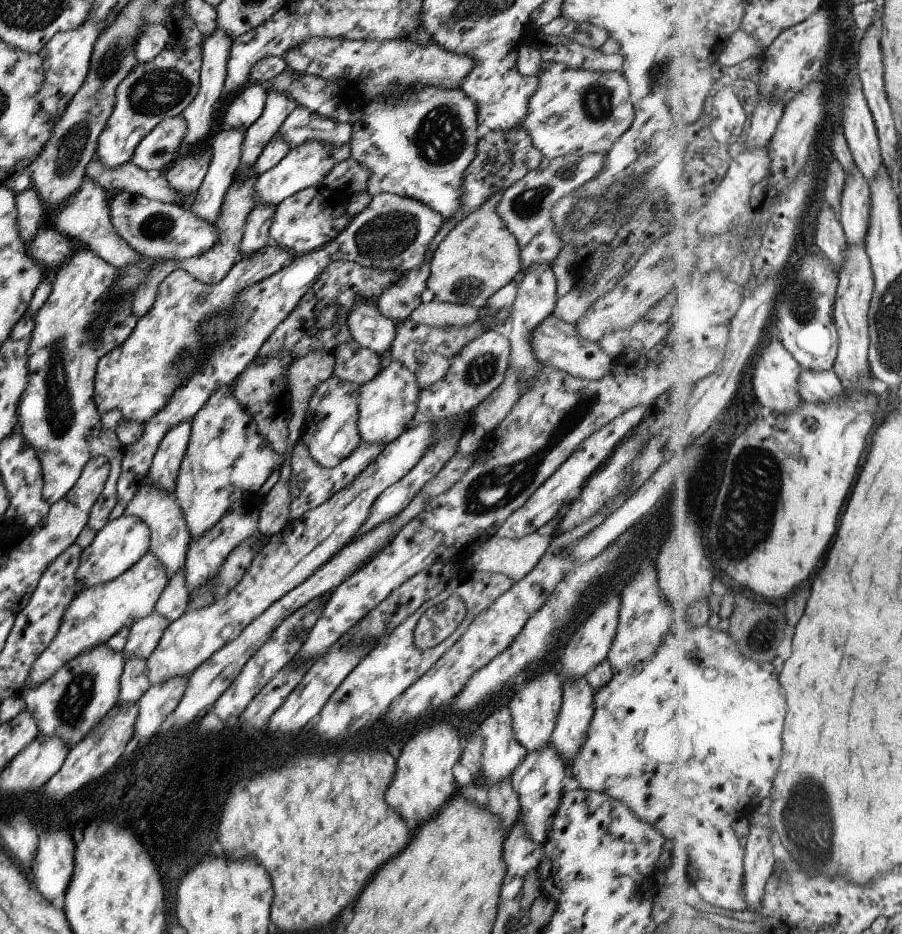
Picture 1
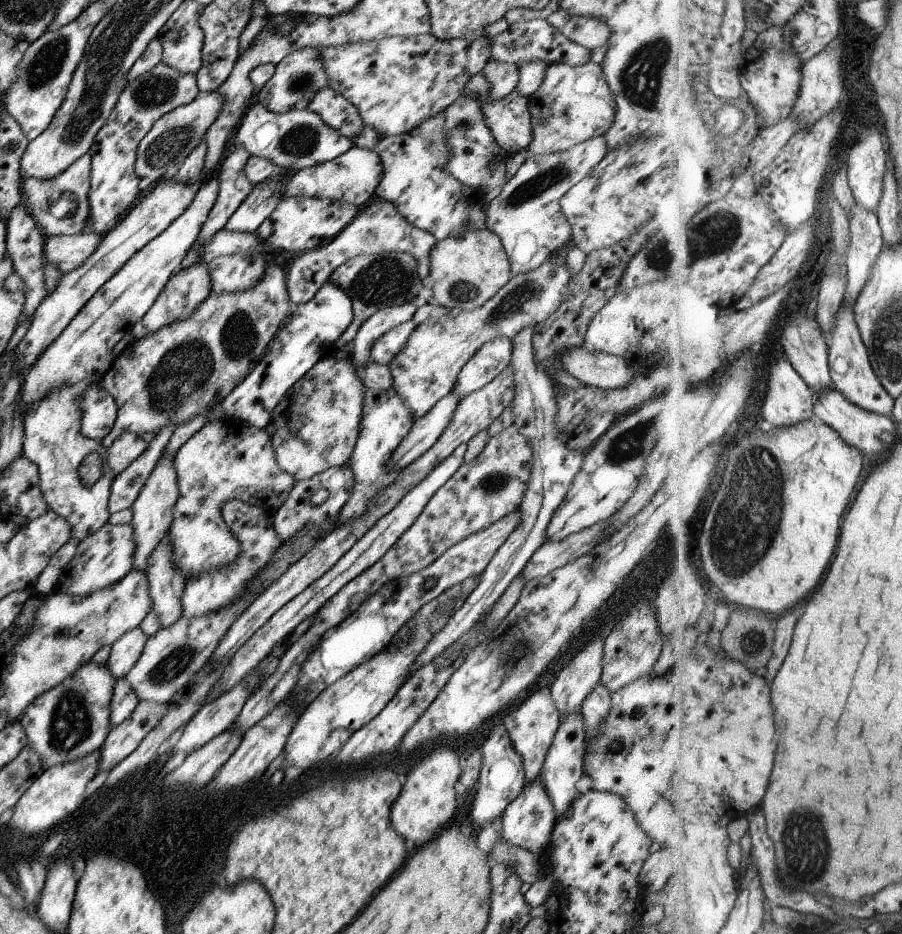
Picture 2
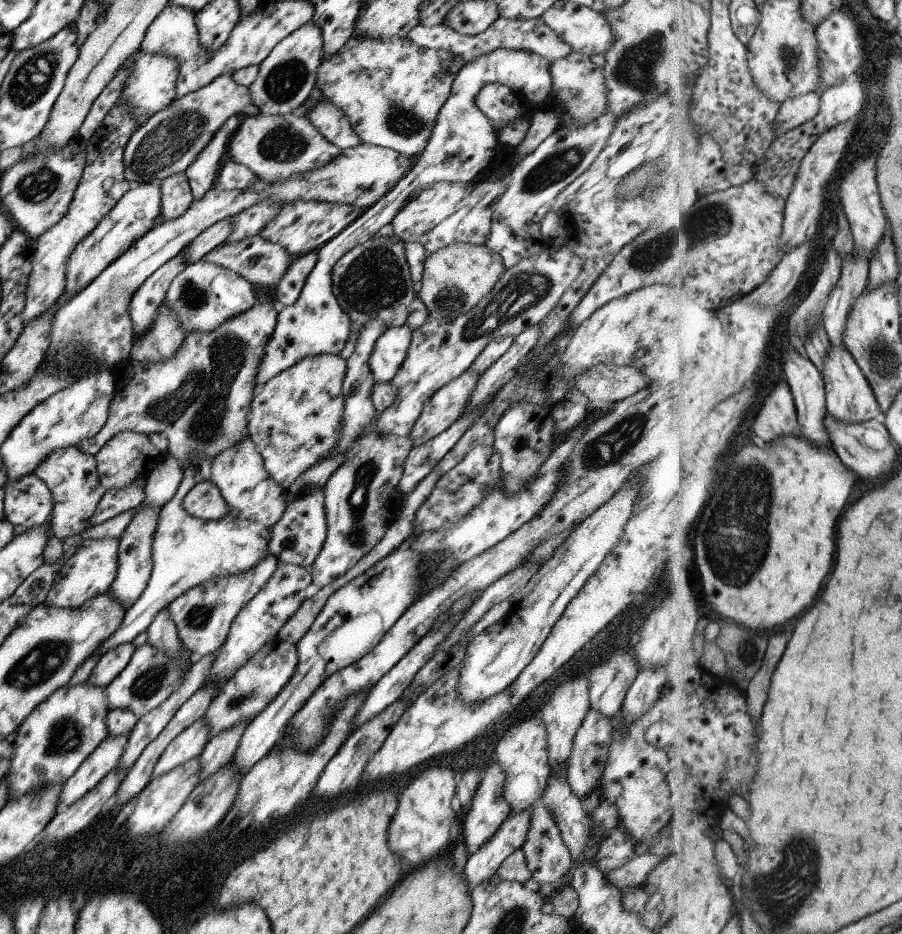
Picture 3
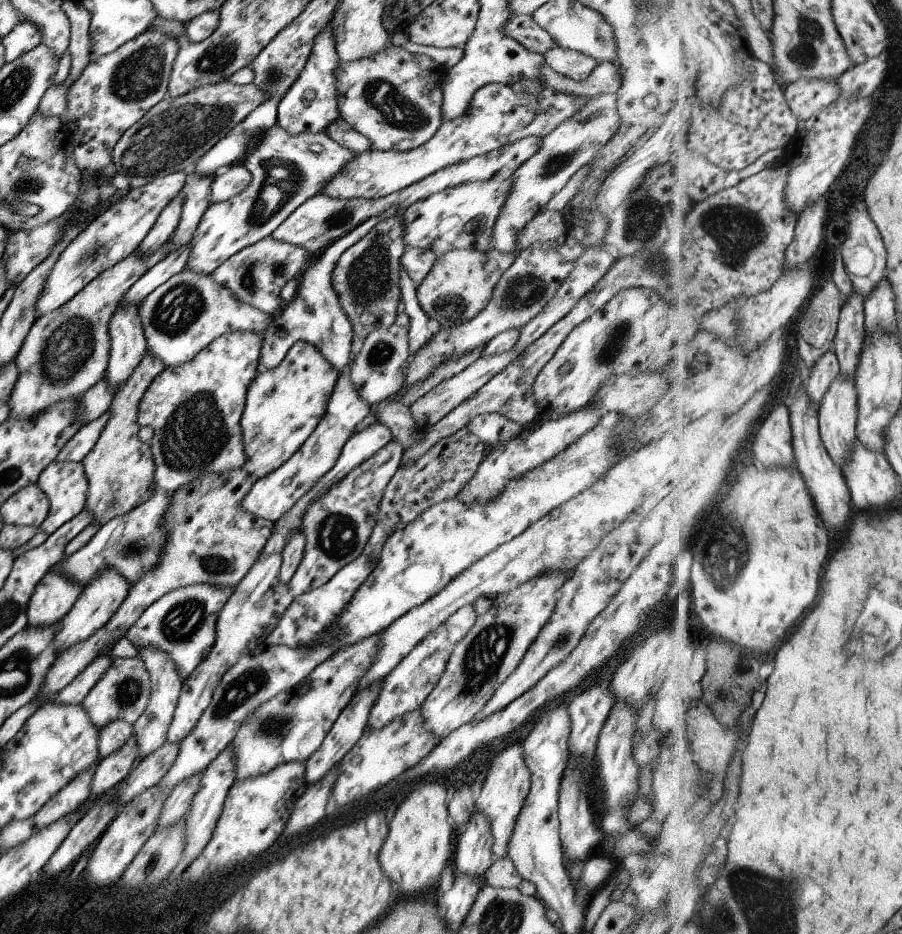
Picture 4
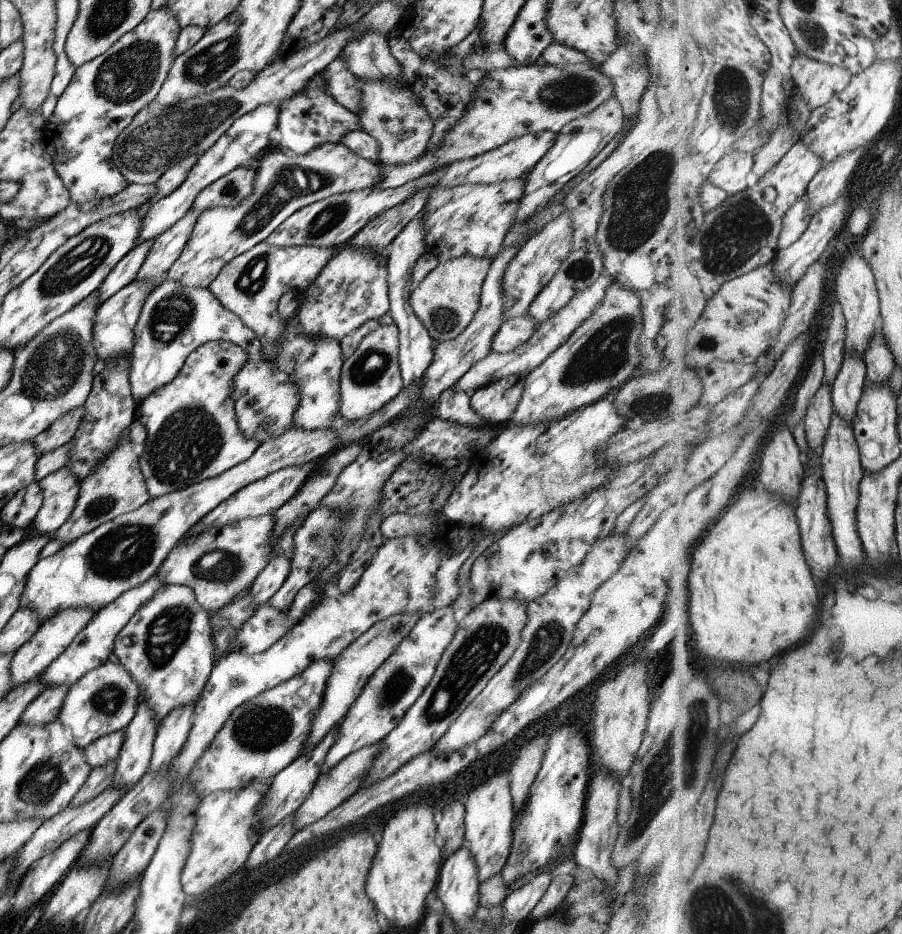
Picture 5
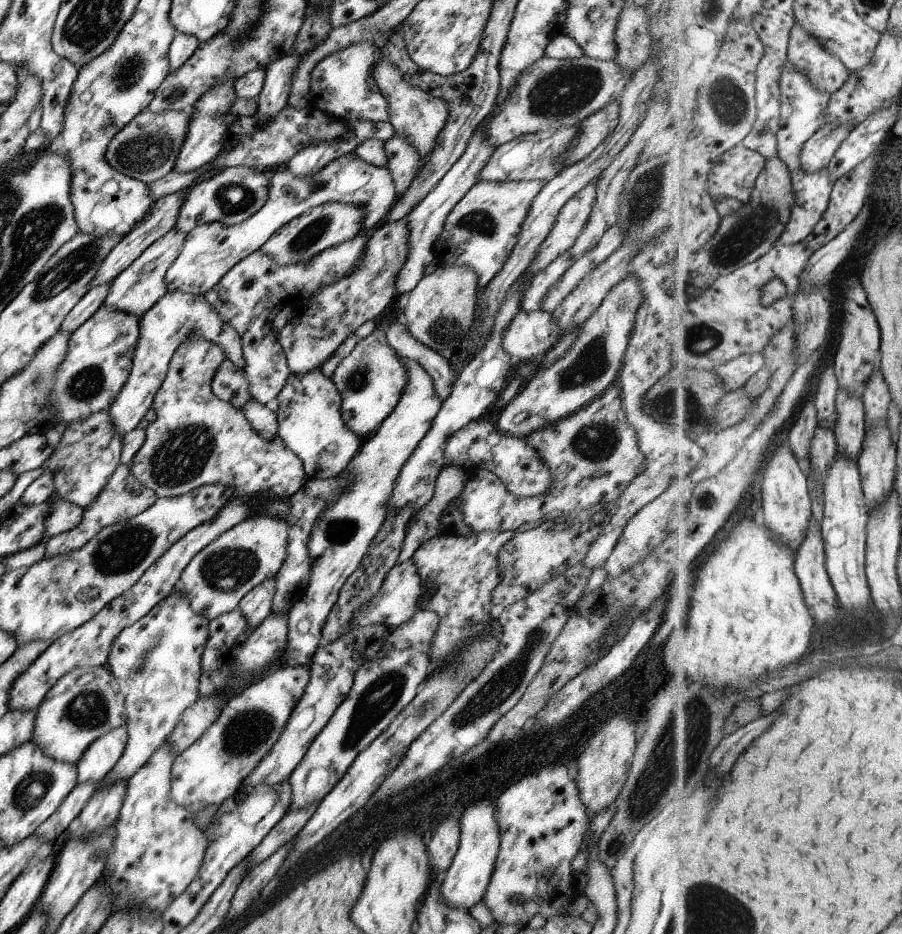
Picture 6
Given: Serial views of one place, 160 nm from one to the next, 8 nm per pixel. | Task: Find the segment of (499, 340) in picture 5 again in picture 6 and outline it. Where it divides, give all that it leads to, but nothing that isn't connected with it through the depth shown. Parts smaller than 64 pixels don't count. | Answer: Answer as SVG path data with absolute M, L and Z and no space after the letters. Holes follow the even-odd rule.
M518 310L503 330L501 348L514 363L534 359L557 342L559 331L548 312Z

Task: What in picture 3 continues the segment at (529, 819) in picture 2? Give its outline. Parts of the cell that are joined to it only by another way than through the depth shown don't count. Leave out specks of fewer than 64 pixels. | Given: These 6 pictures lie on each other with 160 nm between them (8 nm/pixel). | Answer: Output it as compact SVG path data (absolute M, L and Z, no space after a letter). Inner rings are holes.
M533 806L508 813L499 828L477 849L468 855L463 876L470 892L483 879L487 880L506 856L519 850L526 839Z

